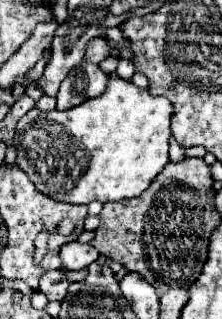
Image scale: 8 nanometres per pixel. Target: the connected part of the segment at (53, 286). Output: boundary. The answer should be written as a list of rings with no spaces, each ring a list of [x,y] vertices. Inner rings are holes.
[[[47,271],[43,273],[41,281],[39,281],[39,291],[49,299],[49,301],[63,301],[67,287],[71,285],[71,281],[67,279],[65,271]]]

